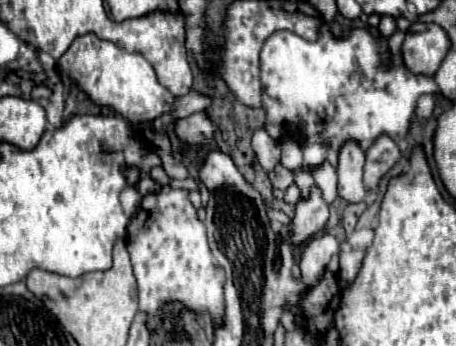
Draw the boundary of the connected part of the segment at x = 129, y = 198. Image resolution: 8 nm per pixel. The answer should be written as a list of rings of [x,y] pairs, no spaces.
[[[124,188],[124,190],[120,192],[120,202],[122,202],[122,208],[124,208],[126,216],[136,214],[136,210],[138,210],[138,206],[140,206],[140,200],[142,200],[142,196],[138,194],[136,188]]]

